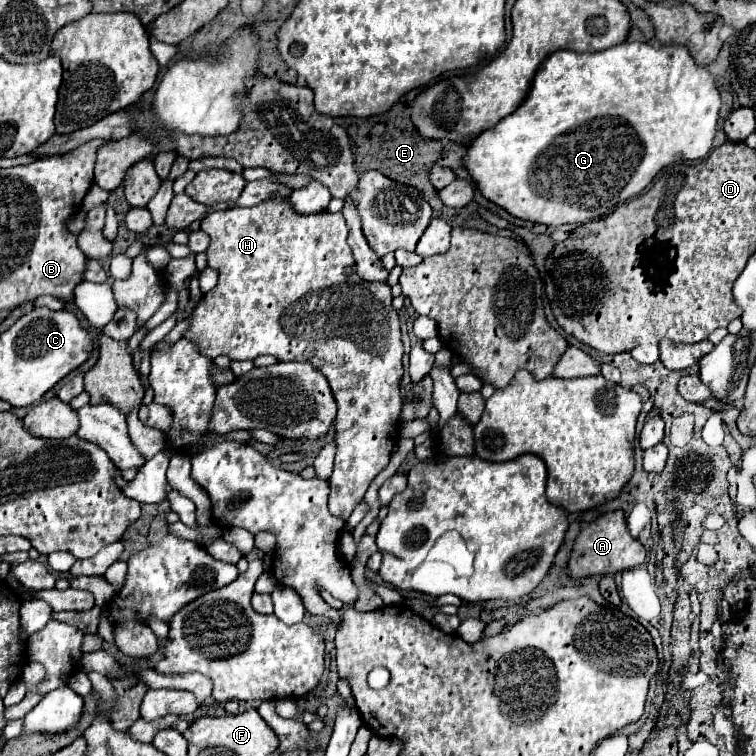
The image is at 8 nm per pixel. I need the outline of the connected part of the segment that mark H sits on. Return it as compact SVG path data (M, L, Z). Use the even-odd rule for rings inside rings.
M277 197L257 207L215 211L201 221L201 229L211 237L205 253L209 267L219 273L219 283L203 295L183 337L193 341L201 355L211 359L227 355L229 359L243 361L273 355L279 361L307 361L327 377L339 407L335 417L335 469L329 479L329 511L347 521L371 481L389 465L397 443L395 435L399 433L403 343L389 285L367 283L357 277L342 212L299 215L289 209L287 199Z

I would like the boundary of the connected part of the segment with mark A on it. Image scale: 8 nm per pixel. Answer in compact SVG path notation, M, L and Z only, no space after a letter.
M623 511L605 513L579 533L569 561L569 571L575 571L575 573L569 573L569 575L573 579L583 579L593 575L609 575L625 569L633 569L645 561L645 553L647 553L645 547L635 537L631 537Z

